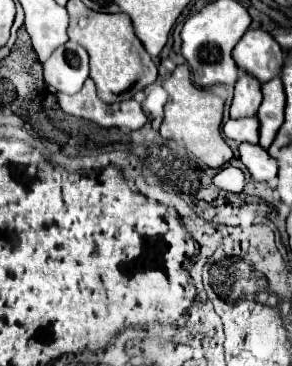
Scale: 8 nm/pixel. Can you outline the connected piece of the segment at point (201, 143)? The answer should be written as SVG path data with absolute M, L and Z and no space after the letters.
M177 65L175 71L165 79L163 83L167 91L167 103L165 103L165 119L161 123L161 137L173 139L173 141L185 141L187 149L201 159L209 167L223 167L231 161L233 151L225 143L221 135L221 121L223 121L223 99L213 95L209 89L195 87L189 75L187 65Z

